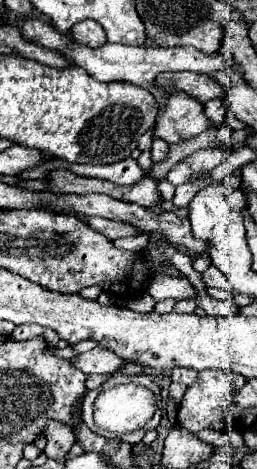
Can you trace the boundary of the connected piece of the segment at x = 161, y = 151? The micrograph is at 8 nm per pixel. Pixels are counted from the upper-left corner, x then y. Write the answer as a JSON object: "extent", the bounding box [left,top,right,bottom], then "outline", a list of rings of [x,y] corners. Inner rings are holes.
{"extent":[152,138,168,162],"outline":[[[160,138],[154,140],[154,146],[152,146],[152,162],[164,162],[168,156],[168,144]]]}

